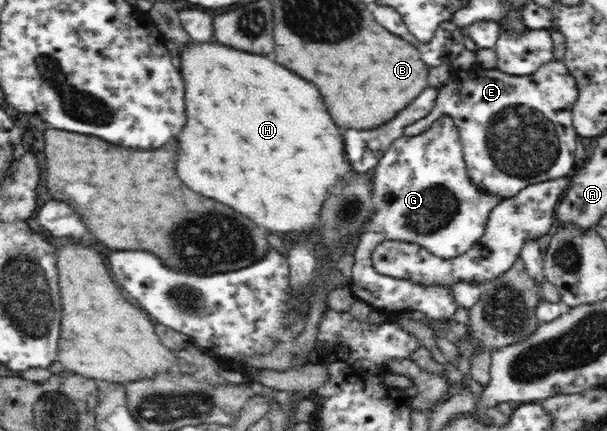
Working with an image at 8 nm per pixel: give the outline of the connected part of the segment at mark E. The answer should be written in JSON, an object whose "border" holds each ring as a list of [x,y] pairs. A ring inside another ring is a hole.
{"border":[[[555,59],[533,74],[515,76],[499,69],[456,70],[453,68],[451,78],[438,88],[433,110],[425,118],[410,123],[405,127],[405,136],[412,137],[429,130],[437,120],[450,118],[458,130],[463,146],[463,158],[466,172],[478,190],[494,196],[512,197],[526,186],[543,181],[572,176],[573,163],[583,141],[572,123],[573,106],[578,98],[577,81],[561,61]]]}

